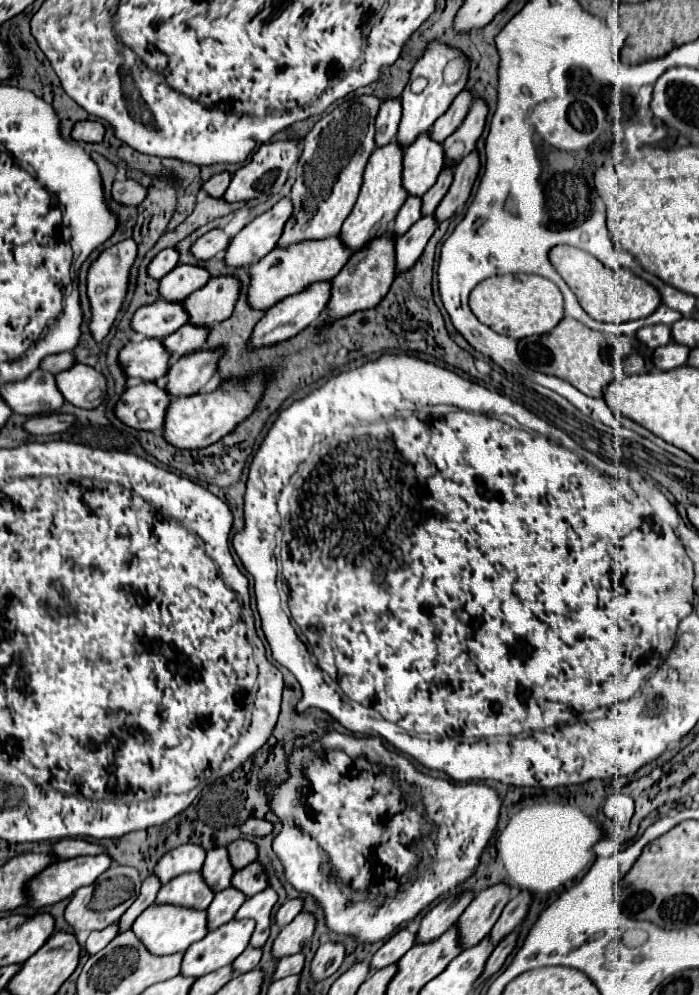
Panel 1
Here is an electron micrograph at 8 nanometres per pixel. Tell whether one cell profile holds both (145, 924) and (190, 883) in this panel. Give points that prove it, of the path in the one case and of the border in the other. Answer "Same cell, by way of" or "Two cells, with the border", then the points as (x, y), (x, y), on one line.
Two cells, with the border (153, 905), (171, 905), (174, 907), (192, 908), (194, 911), (206, 911)

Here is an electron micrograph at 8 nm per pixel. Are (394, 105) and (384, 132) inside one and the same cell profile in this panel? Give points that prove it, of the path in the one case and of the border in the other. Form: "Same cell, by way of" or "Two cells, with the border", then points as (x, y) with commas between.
Same cell, by way of (389, 131)

